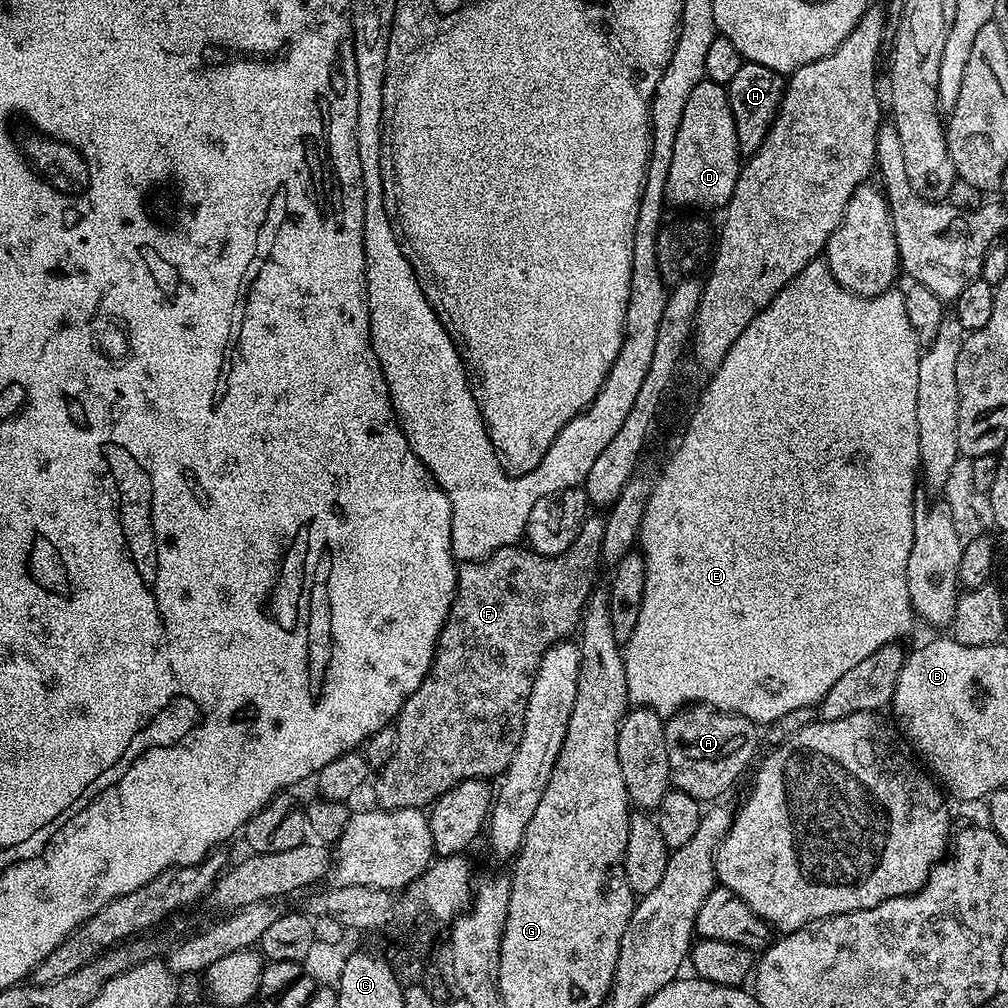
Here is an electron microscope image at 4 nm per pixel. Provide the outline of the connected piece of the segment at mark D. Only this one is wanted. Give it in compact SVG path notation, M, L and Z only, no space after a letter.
M709 78L702 79L686 101L686 110L682 110L678 138L674 138L674 158L670 158L670 174L666 174L665 201L684 208L680 210L723 210L734 194L741 167L738 134L734 130L727 87Z

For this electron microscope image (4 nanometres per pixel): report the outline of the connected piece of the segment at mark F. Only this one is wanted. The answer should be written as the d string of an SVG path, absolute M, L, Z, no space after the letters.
M600 514L589 515L580 528L577 537L574 538L570 546L557 556L544 557L531 550L520 549L520 546L509 546L499 548L498 551L492 552L483 560L469 560L461 563L456 569L456 593L454 594L454 602L450 606L450 614L446 618L446 622L440 631L440 637L436 643L436 657L432 659L430 670L426 674L426 678L422 682L422 686L418 686L418 690L414 690L414 694L410 694L410 698L406 698L406 702L402 706L400 715L394 721L394 727L398 734L398 742L394 746L394 755L391 756L390 762L386 762L383 768L379 769L376 780L376 800L375 803L381 808L419 808L427 809L442 794L446 794L446 790L450 790L454 786L458 786L458 782L463 780L482 780L485 778L499 777L510 766L510 762L514 758L514 754L518 750L518 742L522 738L522 730L524 729L524 719L526 718L526 706L530 698L530 690L532 689L532 680L536 676L536 671L540 665L540 659L546 654L546 650L551 644L559 644L567 641L568 636L577 631L580 626L580 617L584 615L584 603L588 597L592 595L596 584L596 571L602 568L600 555L602 554L602 534L604 533L604 516Z

